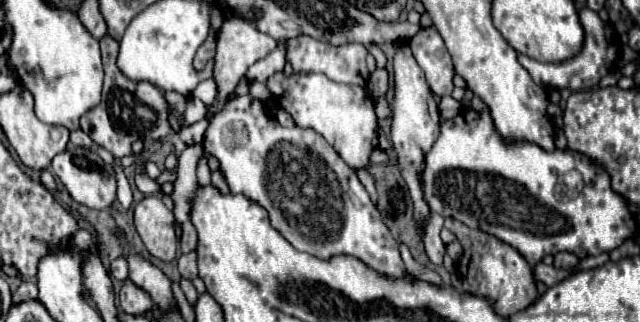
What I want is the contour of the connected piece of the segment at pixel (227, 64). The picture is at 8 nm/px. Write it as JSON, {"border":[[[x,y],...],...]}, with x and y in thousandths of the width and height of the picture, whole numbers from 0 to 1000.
{"border":[[[370,50],[355,56],[355,62],[348,68],[348,81],[345,81],[342,112],[339,112],[336,230],[333,230],[333,242],[336,242],[339,267],[342,267],[342,298],[339,298],[339,311],[348,311],[355,292],[361,292],[361,286],[367,280],[367,267],[373,261],[373,248],[380,242],[383,217],[386,217],[395,193],[414,180],[414,174],[430,149],[430,137],[433,137],[433,130],[430,130],[423,112],[414,112],[414,106],[402,99],[402,87],[398,87],[392,68],[386,68],[386,62],[380,62],[380,56],[370,56]]]}

